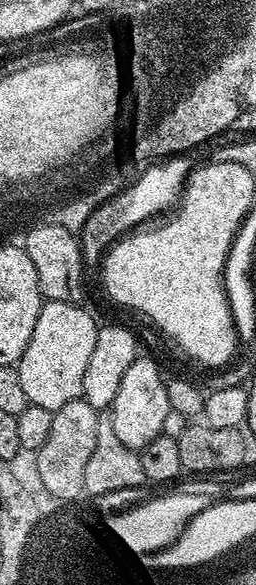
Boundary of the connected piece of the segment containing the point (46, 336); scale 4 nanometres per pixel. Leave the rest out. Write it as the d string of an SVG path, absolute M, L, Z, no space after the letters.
M46 300L37 313L37 325L33 325L33 333L29 337L29 345L25 345L25 353L19 358L18 369L21 386L25 388L25 397L29 397L32 407L49 409L54 413L69 401L82 396L82 382L85 381L85 368L89 366L89 356L93 353L93 345L97 345L97 333L100 324L86 311L86 306L65 301Z

